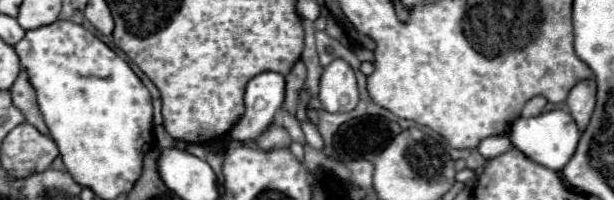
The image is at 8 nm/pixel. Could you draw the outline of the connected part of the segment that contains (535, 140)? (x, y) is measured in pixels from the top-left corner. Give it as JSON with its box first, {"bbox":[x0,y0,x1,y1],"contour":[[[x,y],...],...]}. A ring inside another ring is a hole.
{"bbox":[510,110,580,172],"contour":[[[564,110],[542,112],[540,116],[534,116],[534,118],[518,118],[512,124],[512,132],[510,132],[512,146],[516,146],[520,152],[524,152],[530,160],[534,160],[540,166],[546,166],[554,172],[560,172],[568,164],[570,156],[574,156],[574,152],[576,152],[578,140],[580,140],[580,132],[574,124],[574,118]]]}

